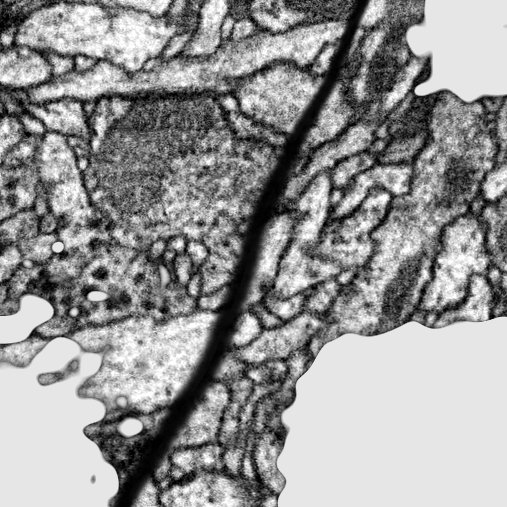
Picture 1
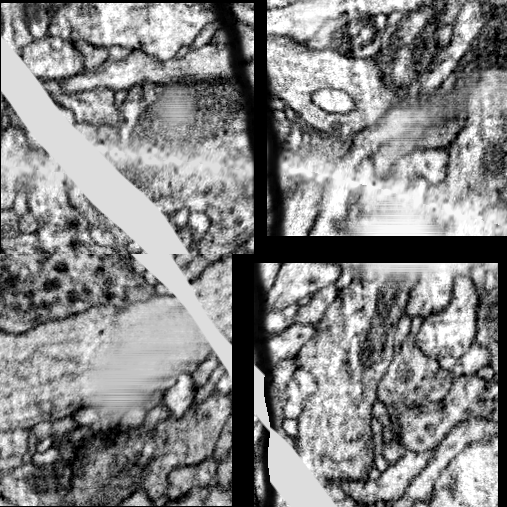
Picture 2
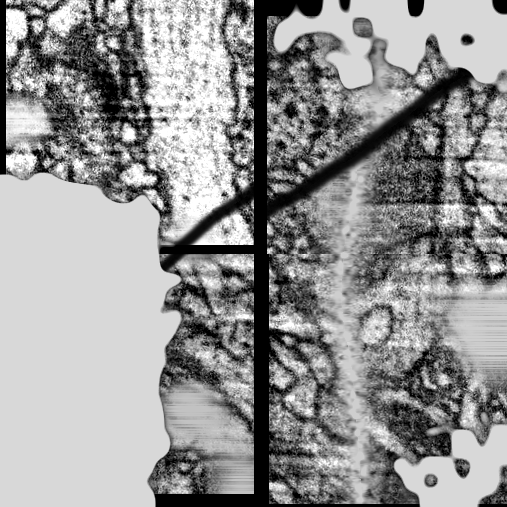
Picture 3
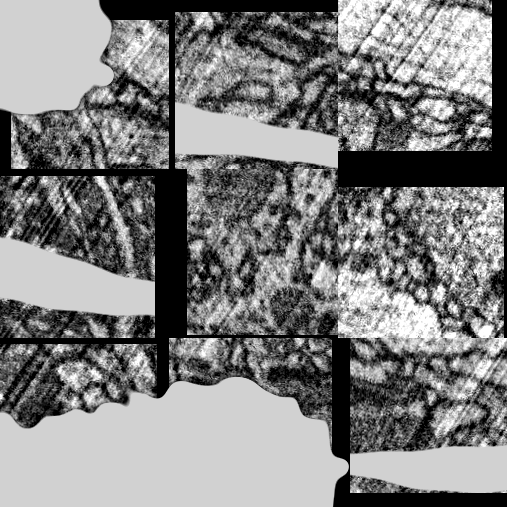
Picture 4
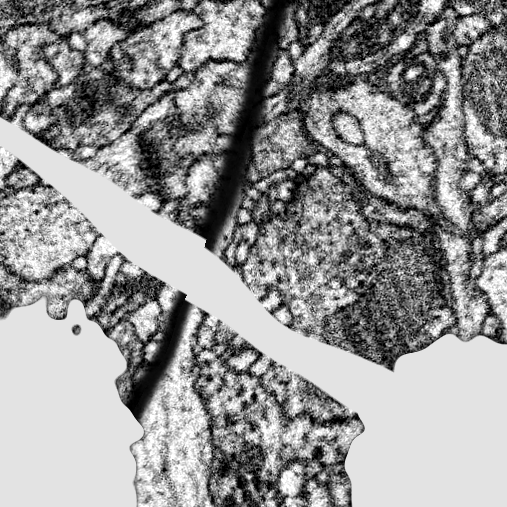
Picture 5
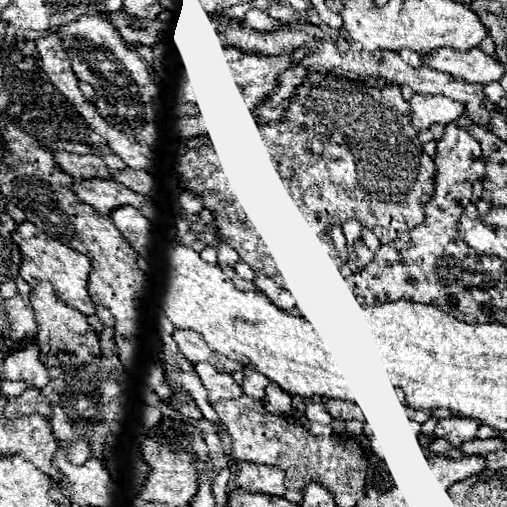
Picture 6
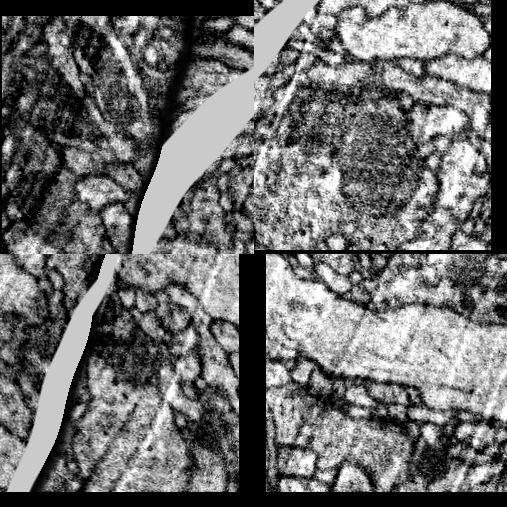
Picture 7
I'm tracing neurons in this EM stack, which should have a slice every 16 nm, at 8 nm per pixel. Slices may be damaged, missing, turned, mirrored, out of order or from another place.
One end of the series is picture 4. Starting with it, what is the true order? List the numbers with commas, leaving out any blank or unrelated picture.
4, 7, 6, 5, 3, 1, 2

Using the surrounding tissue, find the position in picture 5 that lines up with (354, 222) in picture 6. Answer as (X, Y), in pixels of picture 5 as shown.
(289, 317)

